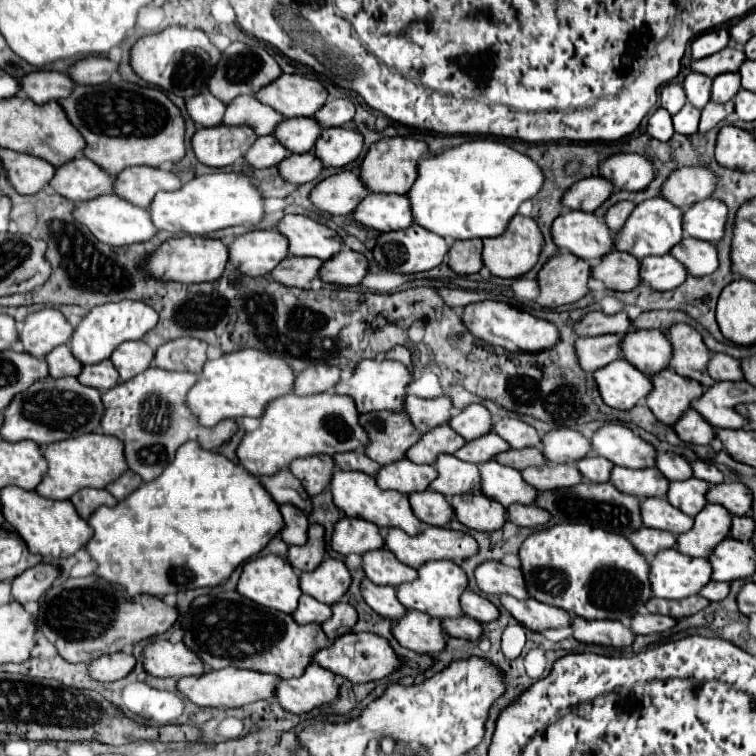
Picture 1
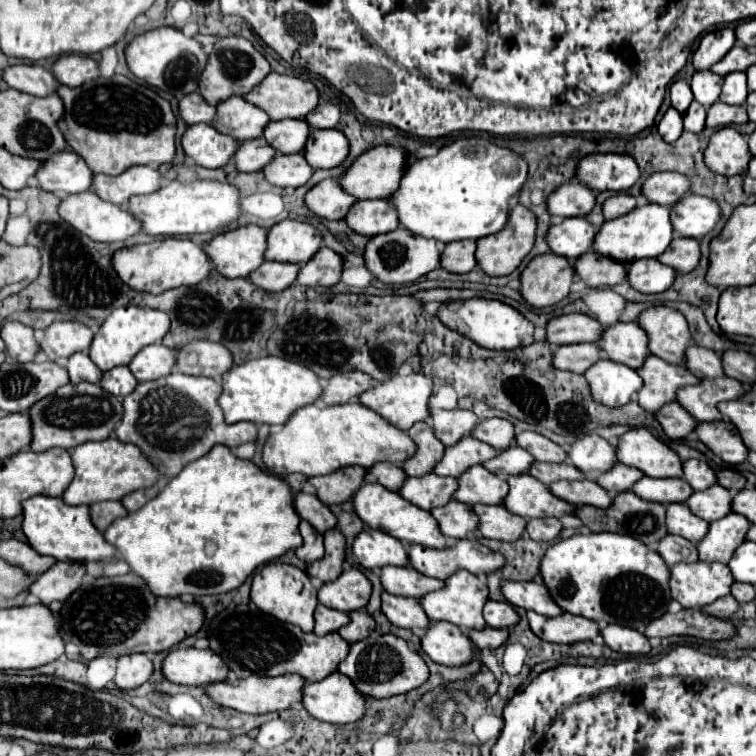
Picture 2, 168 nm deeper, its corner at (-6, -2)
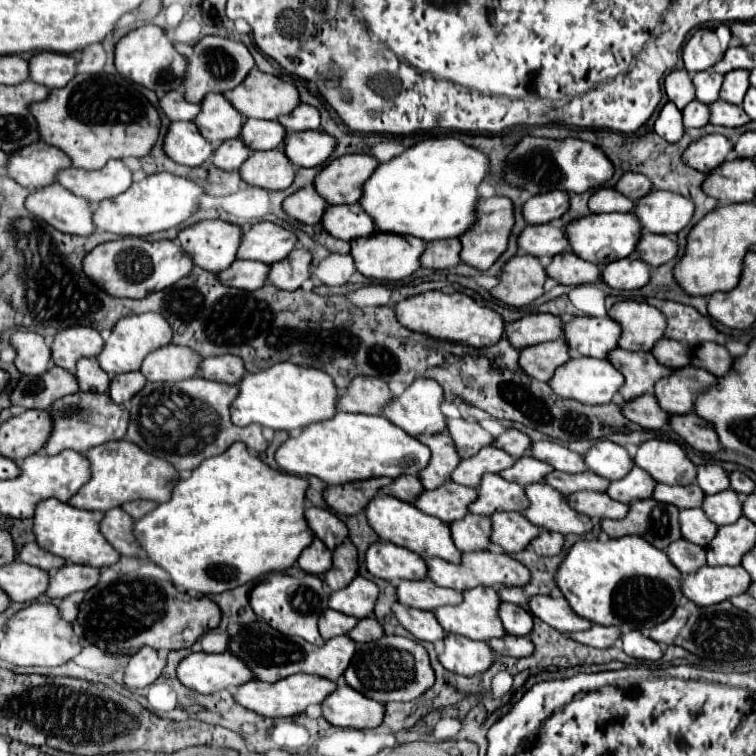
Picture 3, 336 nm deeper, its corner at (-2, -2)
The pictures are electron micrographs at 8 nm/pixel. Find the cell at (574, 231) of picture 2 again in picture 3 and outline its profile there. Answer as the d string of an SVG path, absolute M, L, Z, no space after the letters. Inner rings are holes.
M554 224L526 226L518 236L518 248L536 258L552 258L568 248L564 228Z

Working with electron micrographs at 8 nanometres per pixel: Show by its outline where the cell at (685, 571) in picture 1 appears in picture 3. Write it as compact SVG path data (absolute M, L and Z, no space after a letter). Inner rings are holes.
M704 566L682 580L682 592L698 606L710 606L744 594L750 584L752 578L742 566Z

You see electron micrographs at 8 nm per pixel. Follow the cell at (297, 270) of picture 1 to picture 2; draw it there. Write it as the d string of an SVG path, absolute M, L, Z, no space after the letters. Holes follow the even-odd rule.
M264 262L256 272L250 274L250 282L254 282L256 286L268 292L280 292L296 282L298 272L300 272L300 264Z

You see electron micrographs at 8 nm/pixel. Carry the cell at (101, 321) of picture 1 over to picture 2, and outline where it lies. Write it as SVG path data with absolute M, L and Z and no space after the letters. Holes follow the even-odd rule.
M140 306L116 308L104 320L98 334L94 336L94 340L90 344L90 358L102 372L112 370L114 366L126 366L142 346L162 342L168 328L170 328L170 318L168 318L168 314L164 314L160 310L140 308Z

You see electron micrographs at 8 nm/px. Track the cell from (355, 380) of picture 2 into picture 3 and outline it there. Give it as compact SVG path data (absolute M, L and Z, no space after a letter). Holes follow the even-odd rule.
M358 376L350 382L346 396L340 396L338 410L342 412L364 412L364 414L382 414L384 406L392 402L388 384L374 376Z

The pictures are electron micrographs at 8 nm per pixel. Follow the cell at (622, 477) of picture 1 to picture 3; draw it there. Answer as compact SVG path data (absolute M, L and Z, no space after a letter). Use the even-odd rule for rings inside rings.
M658 484L656 490L654 490L654 498L656 500L674 504L680 510L700 508L704 496L706 494L696 484L690 484L690 486L666 486L666 484Z

